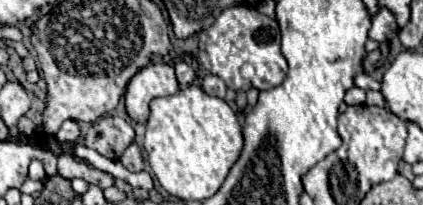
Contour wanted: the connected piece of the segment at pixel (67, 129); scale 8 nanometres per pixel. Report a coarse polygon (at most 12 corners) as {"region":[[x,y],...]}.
{"region":[[66,120],[56,134],[58,142],[76,142],[80,126]]}

